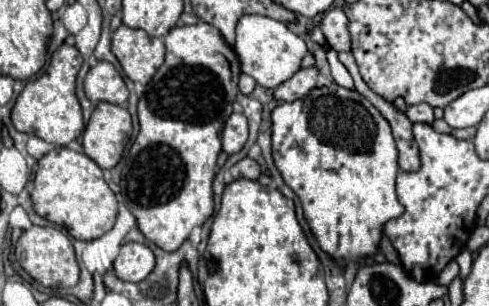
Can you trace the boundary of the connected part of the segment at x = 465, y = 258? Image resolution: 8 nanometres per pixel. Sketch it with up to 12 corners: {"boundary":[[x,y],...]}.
{"boundary":[[465,249],[456,257],[459,276],[465,279],[473,263],[472,253]]}

